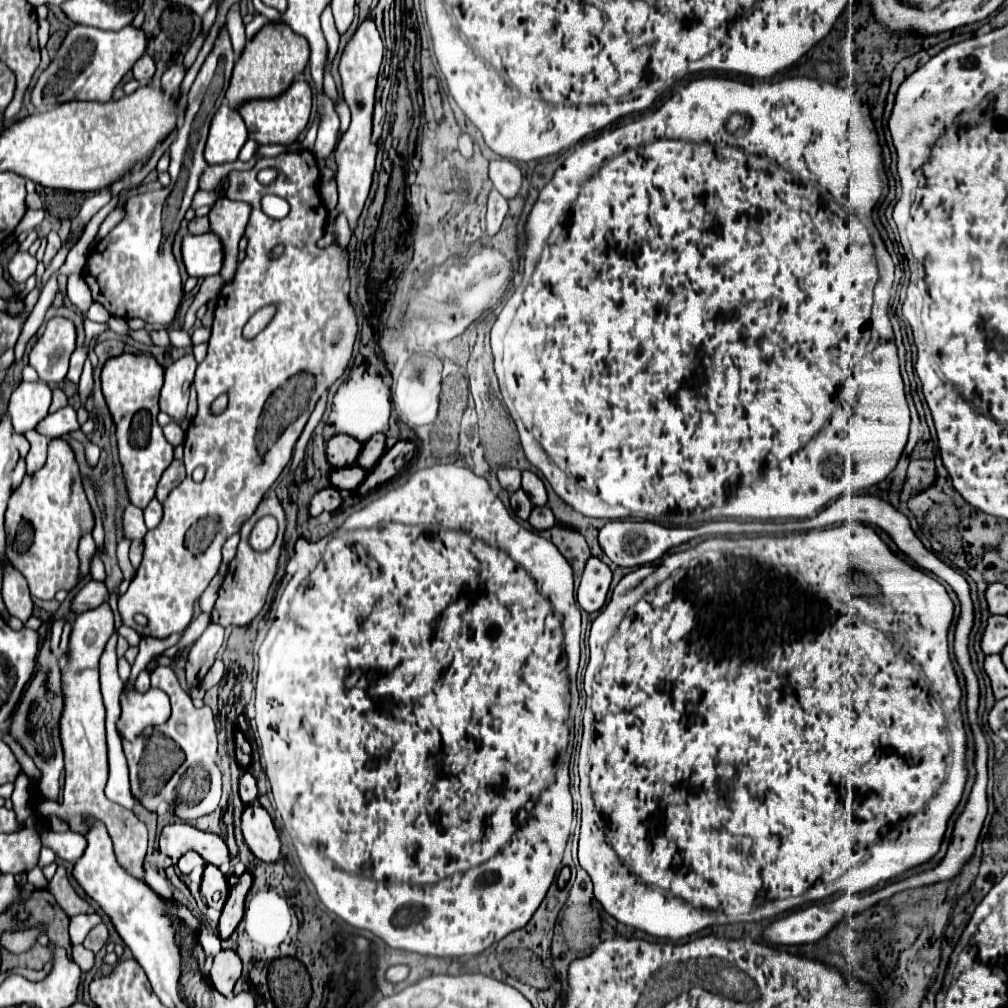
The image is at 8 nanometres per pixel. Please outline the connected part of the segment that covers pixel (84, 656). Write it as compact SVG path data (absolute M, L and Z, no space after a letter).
M101 604L95 610L87 610L77 616L73 622L73 632L71 632L71 642L69 642L69 662L63 668L63 696L65 696L65 708L61 716L61 742L63 742L63 752L65 752L65 784L63 784L63 798L61 804L58 801L45 801L39 806L41 816L57 814L65 818L73 832L80 834L81 814L93 814L97 820L101 820L107 826L107 832L113 840L115 846L115 858L119 858L119 864L129 872L135 874L141 882L145 880L145 852L147 852L147 826L127 808L109 802L103 794L103 788L107 784L107 746L105 746L105 706L101 700L101 690L99 690L99 658L103 654L103 648L107 640L113 634L113 612L109 604Z

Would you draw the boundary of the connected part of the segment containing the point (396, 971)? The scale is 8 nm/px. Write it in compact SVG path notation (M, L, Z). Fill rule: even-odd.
M391 966L387 972L385 972L385 978L391 982L391 984L397 984L401 980L405 980L409 974L409 968L407 966Z

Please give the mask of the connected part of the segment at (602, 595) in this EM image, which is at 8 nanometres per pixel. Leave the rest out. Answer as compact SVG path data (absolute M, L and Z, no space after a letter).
M591 556L587 560L587 566L583 570L581 584L579 584L579 590L577 590L579 606L585 612L597 612L605 604L609 584L611 584L609 566L605 562L601 562L599 558Z

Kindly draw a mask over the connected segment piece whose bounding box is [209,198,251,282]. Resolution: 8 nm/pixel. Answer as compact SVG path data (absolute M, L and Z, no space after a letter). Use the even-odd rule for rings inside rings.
M219 198L209 212L211 232L219 236L223 246L223 270L221 278L229 282L237 270L237 246L243 238L251 208L245 202L233 202L227 198Z

